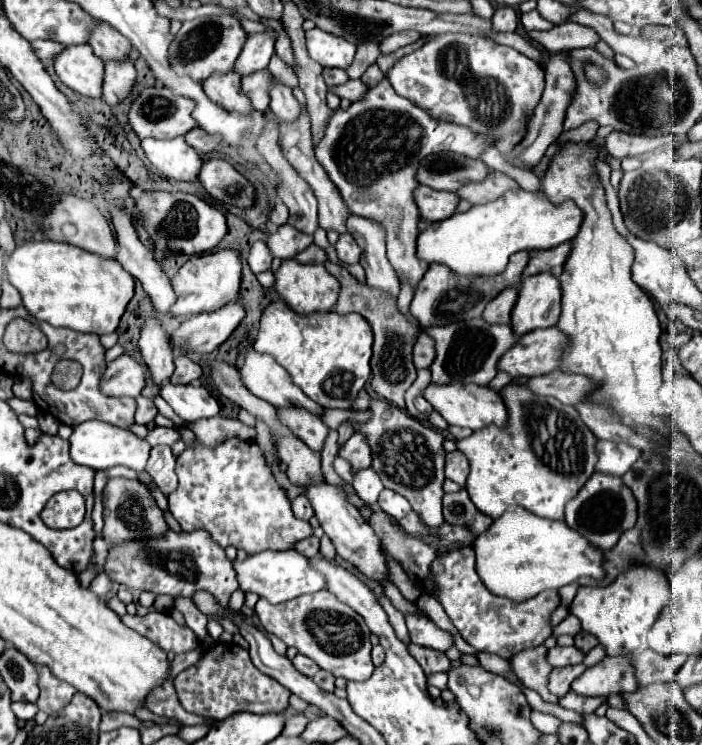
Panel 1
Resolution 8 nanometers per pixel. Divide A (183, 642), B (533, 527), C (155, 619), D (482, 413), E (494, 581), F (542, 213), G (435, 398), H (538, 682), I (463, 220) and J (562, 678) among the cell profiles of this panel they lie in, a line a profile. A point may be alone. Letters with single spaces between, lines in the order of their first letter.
A C
B E
D G
F I
H
J

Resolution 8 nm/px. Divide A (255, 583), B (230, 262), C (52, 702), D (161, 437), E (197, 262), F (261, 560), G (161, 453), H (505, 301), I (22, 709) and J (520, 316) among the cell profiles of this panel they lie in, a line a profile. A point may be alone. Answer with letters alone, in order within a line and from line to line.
A F
B E
C
D
G
H
I
J

